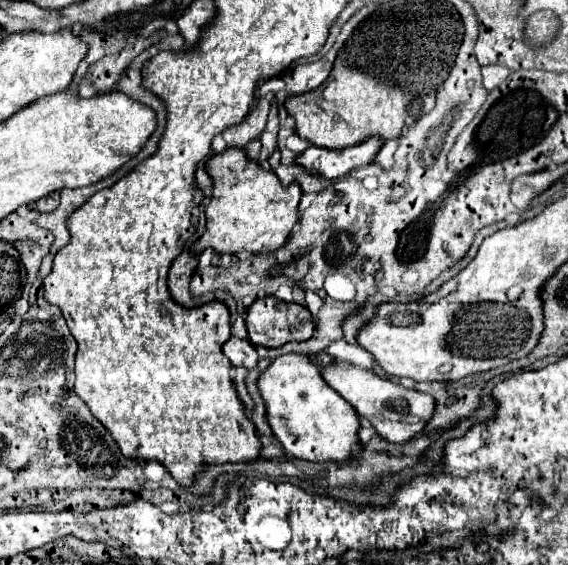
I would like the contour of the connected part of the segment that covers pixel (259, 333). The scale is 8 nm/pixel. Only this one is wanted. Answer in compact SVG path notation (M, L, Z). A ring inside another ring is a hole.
M264 296L254 300L254 304L246 312L246 330L248 340L254 346L266 346L266 348L278 348L292 340L308 340L314 334L314 320L312 314L308 316L308 310L302 304L288 304L274 296Z

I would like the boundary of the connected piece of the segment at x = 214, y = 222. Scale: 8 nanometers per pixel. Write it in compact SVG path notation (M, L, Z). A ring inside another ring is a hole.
M228 148L224 154L212 156L206 162L206 172L212 178L214 188L206 206L204 236L190 246L192 254L200 254L206 248L212 248L218 254L260 254L284 246L298 222L298 202L302 196L298 184L290 184L288 188L282 186L272 170L266 172L240 148Z

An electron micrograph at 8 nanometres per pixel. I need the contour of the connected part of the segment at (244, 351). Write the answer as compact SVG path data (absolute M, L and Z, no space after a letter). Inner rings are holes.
M232 336L226 344L224 344L224 354L226 358L232 362L232 366L242 366L252 370L258 364L258 354L256 348L244 340L244 338L236 338Z

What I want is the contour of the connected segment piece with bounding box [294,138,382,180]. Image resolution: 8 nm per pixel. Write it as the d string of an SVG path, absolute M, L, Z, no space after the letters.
M368 138L366 142L344 148L344 150L326 150L326 148L310 146L302 154L298 154L294 162L298 162L308 172L314 172L322 178L332 180L348 174L358 166L370 164L370 160L380 150L380 146L382 146L380 138Z

